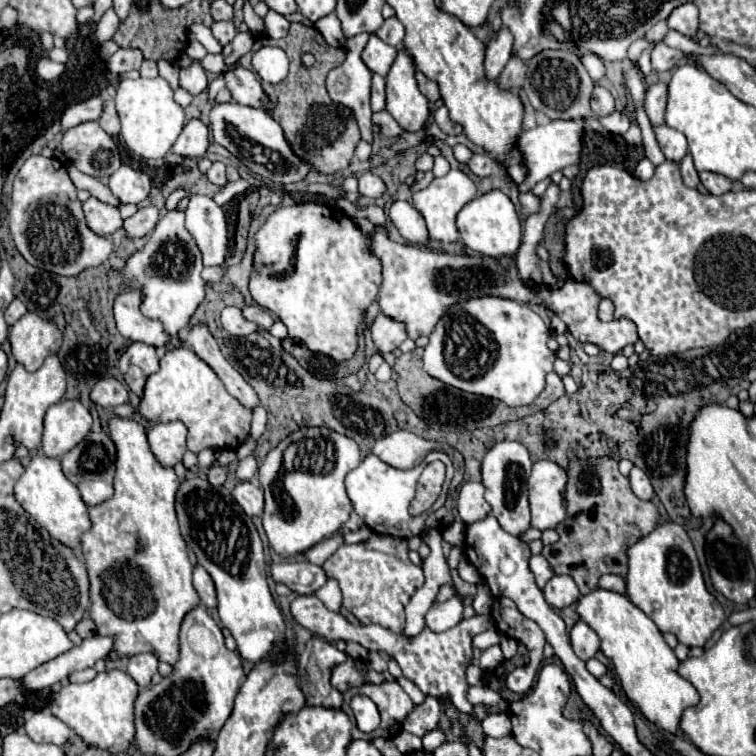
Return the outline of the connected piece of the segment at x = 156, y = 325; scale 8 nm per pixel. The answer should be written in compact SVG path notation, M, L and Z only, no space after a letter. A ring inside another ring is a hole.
M121 290L119 296L115 298L115 322L117 322L117 330L133 340L133 342L143 342L155 348L181 348L187 346L179 336L171 336L169 332L165 332L163 324L159 320L151 320L147 316L141 314L137 298L141 298L139 290Z

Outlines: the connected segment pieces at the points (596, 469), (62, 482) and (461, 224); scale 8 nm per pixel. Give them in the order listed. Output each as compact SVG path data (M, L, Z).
M591 456L569 460L565 504L567 516L555 528L559 540L551 546L543 546L543 558L551 564L555 574L567 574L575 580L581 594L597 588L597 580L603 574L627 574L627 546L647 536L659 512L649 500L641 500L633 494L627 476L617 468L617 460L611 456Z
M43 452L31 456L25 466L23 476L15 484L17 502L59 542L71 546L79 554L79 536L89 530L91 522L87 516L87 504L81 500L81 494L73 482L61 470L61 462L57 458L49 458Z
M491 190L465 204L457 214L457 228L465 248L469 248L471 252L479 252L483 256L491 256L491 258L513 256L521 244L521 222L515 212L515 206L499 190Z

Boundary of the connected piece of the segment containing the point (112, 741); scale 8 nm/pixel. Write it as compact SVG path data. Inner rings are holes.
M109 670L97 674L91 682L63 686L51 704L51 712L63 720L87 746L123 754L131 746L135 734L133 702L137 698L137 692L139 688L129 674L121 670Z

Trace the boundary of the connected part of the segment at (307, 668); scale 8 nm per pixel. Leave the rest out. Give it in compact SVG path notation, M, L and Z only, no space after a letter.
M313 636L305 650L297 658L299 686L305 694L305 706L323 706L323 708L341 708L343 696L329 684L331 670L345 662L347 654L337 650L335 644L329 644Z

